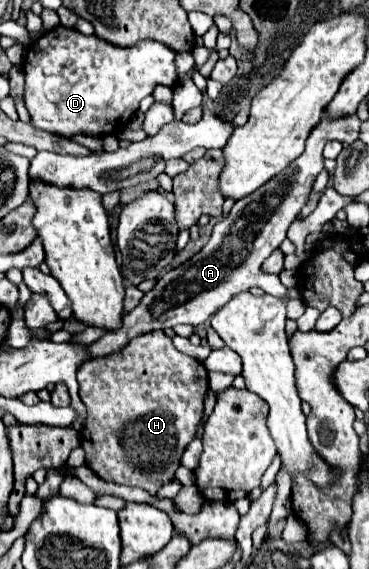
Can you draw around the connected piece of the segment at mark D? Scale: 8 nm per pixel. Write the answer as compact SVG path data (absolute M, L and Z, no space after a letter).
M58 26L54 30L48 30L40 40L36 40L26 50L26 58L22 64L24 78L26 78L24 104L30 112L32 126L66 138L76 136L80 132L92 136L114 134L130 122L130 118L140 106L140 100L152 96L156 86L164 84L172 88L178 82L174 56L176 54L170 48L154 40L142 40L134 48L118 48L114 44L106 44L104 40L98 40L98 36L84 36L76 28Z

